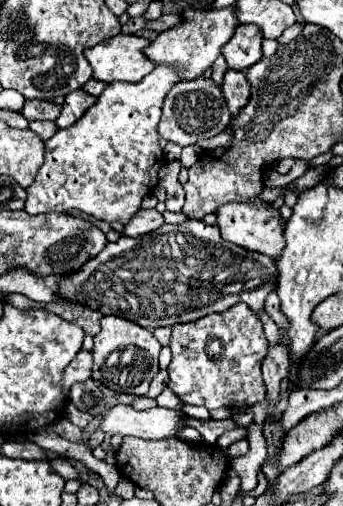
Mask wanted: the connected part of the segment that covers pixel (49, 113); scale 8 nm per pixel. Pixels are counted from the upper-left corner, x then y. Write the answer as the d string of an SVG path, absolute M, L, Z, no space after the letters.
M26 100L22 114L26 120L56 120L62 112L62 104L44 102L44 100Z

